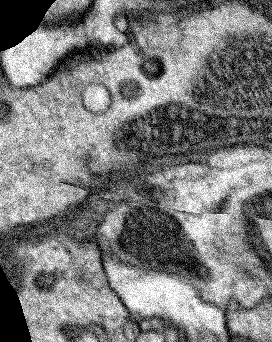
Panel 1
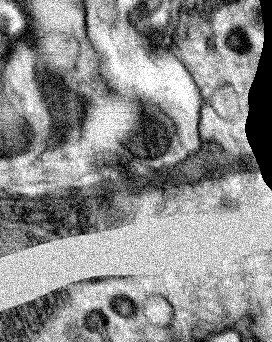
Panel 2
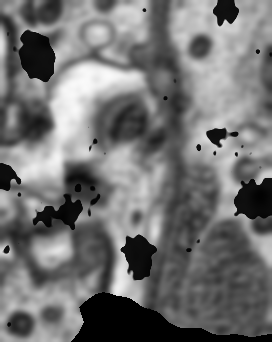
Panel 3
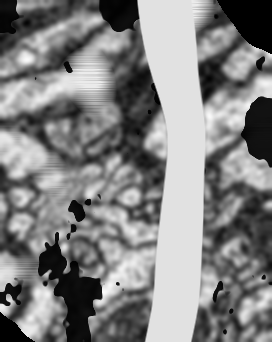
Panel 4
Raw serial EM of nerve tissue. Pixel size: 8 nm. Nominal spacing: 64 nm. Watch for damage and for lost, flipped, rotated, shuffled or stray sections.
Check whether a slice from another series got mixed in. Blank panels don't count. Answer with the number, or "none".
4

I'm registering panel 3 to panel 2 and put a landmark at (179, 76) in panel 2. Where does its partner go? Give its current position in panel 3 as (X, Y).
(68, 75)

